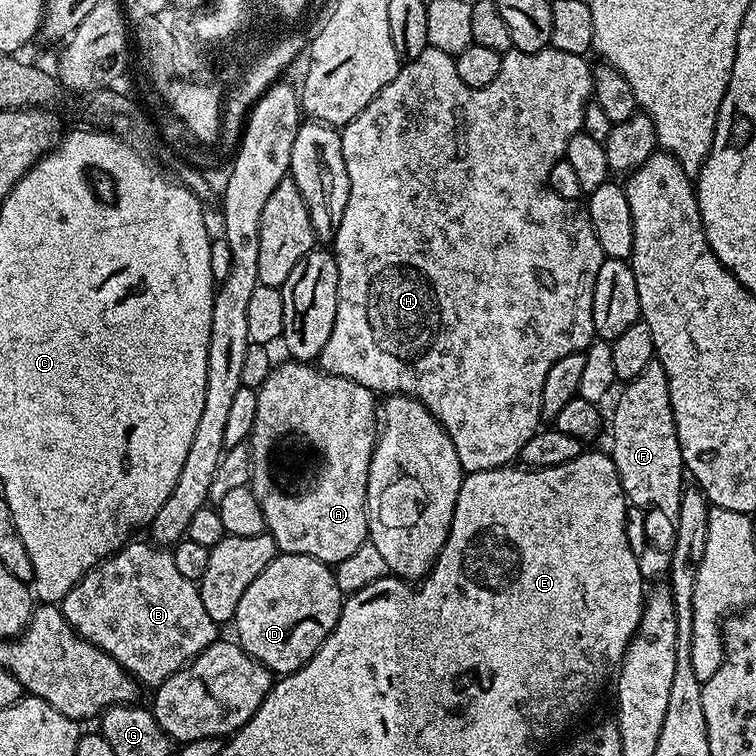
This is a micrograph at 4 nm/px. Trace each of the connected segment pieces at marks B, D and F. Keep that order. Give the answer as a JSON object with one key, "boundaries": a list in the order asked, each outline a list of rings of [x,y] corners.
{"boundaries":[[[[152,542],[136,543],[125,544],[114,555],[90,569],[64,595],[62,611],[68,625],[83,640],[110,654],[110,658],[121,664],[141,685],[158,686],[218,639],[218,625],[210,614],[206,614],[206,606],[202,606],[197,581],[185,578],[178,566],[174,566],[171,551]]],[[[280,552],[268,563],[266,570],[262,570],[262,574],[258,574],[258,578],[254,578],[250,586],[246,586],[242,599],[238,601],[234,621],[235,639],[246,650],[246,654],[254,657],[259,664],[265,664],[269,672],[289,676],[291,672],[297,672],[302,665],[310,662],[322,642],[326,642],[338,622],[345,599],[345,593],[338,590],[335,571],[329,565],[306,554]]],[[[652,359],[638,378],[627,381],[621,388],[624,389],[616,400],[612,420],[610,416],[610,455],[618,470],[625,501],[644,515],[644,545],[639,545],[636,557],[638,570],[645,581],[656,582],[667,577],[670,558],[674,558],[678,502],[686,487],[686,469],[670,406],[670,386],[660,361]]]]}

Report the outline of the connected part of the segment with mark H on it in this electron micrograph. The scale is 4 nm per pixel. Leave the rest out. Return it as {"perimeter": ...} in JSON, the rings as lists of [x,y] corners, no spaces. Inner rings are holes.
{"perimeter":[[[551,46],[537,52],[513,50],[503,53],[502,70],[498,70],[498,78],[494,78],[494,82],[490,82],[490,86],[471,88],[466,86],[466,82],[462,82],[462,78],[458,78],[456,58],[454,56],[446,54],[437,48],[428,47],[426,50],[422,50],[422,54],[418,54],[418,58],[401,63],[394,82],[386,85],[370,101],[366,106],[366,110],[362,110],[362,114],[358,114],[349,124],[343,125],[340,132],[342,158],[346,162],[346,174],[350,182],[350,198],[346,198],[346,211],[342,214],[342,226],[338,226],[334,241],[334,255],[338,266],[338,306],[334,314],[334,330],[330,330],[330,338],[326,338],[326,346],[319,354],[319,367],[335,376],[350,378],[354,382],[358,382],[358,386],[366,386],[371,392],[412,396],[418,402],[422,402],[426,406],[426,410],[430,410],[430,414],[434,414],[434,418],[446,430],[446,434],[450,436],[450,442],[454,442],[454,450],[458,450],[458,462],[464,468],[465,473],[485,472],[486,470],[502,468],[511,465],[519,457],[522,446],[526,446],[526,442],[530,442],[530,438],[534,438],[534,434],[541,431],[542,385],[546,382],[546,373],[550,371],[550,366],[554,366],[554,362],[558,362],[558,358],[566,358],[566,354],[583,352],[596,336],[594,314],[592,313],[594,310],[594,282],[598,278],[598,270],[604,265],[606,257],[602,246],[598,246],[598,234],[594,234],[594,226],[588,217],[587,207],[580,200],[558,198],[558,194],[554,194],[554,190],[550,190],[548,185],[550,170],[554,166],[554,162],[564,158],[566,142],[570,142],[570,138],[583,129],[584,108],[593,99],[593,65],[591,63],[587,64],[586,61],[587,59],[584,56],[566,54],[562,50]]]}

